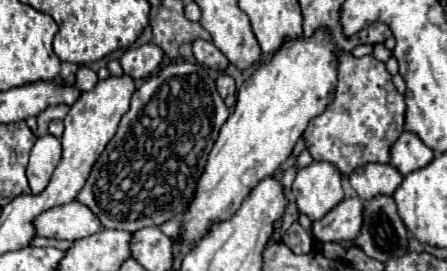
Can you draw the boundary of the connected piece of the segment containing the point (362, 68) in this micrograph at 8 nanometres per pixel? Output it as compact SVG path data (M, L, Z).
M347 51L337 53L339 55L339 85L335 91L333 103L319 115L315 117L309 127L305 129L303 137L307 143L307 151L313 155L315 161L329 161L337 165L337 169L347 177L351 169L365 165L365 163L389 163L389 147L393 141L401 135L405 127L405 99L403 95L397 93L389 71L385 69L385 63L377 61L373 55L367 57L353 57Z

